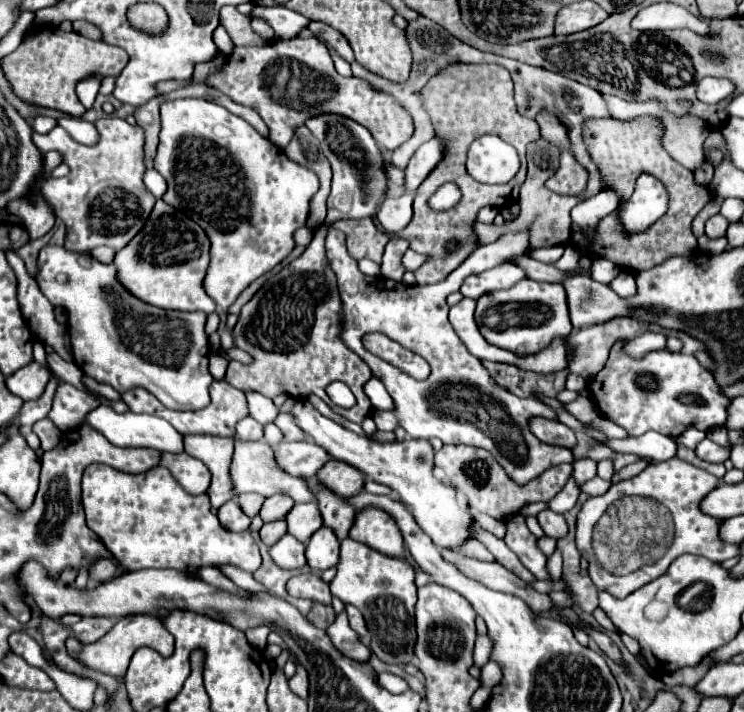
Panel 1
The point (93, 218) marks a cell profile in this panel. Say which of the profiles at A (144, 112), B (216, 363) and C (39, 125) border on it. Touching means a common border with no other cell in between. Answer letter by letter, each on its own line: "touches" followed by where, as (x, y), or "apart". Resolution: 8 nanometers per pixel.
A: touches (144, 144)
B: apart
C: touches (45, 132)

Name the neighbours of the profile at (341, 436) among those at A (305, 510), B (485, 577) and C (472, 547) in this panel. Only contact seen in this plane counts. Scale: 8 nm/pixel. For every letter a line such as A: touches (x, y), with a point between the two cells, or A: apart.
A: apart
B: touches (449, 548)
C: touches (465, 542)

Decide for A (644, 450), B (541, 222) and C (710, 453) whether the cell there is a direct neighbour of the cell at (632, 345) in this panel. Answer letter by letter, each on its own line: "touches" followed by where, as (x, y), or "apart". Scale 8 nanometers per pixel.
A: apart
B: apart
C: apart

